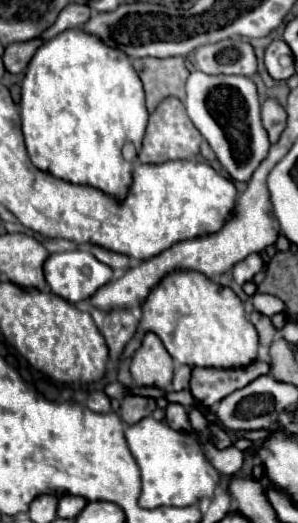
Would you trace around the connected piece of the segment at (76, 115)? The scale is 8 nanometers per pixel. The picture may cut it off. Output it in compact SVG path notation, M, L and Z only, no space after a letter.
M83 29L63 31L51 41L45 41L27 65L21 83L21 125L27 153L37 169L69 183L97 187L107 195L121 199L131 185L133 169L133 163L123 159L121 147L125 141L133 141L135 149L139 149L147 127L143 83L123 51L99 43L95 35L87 35Z

